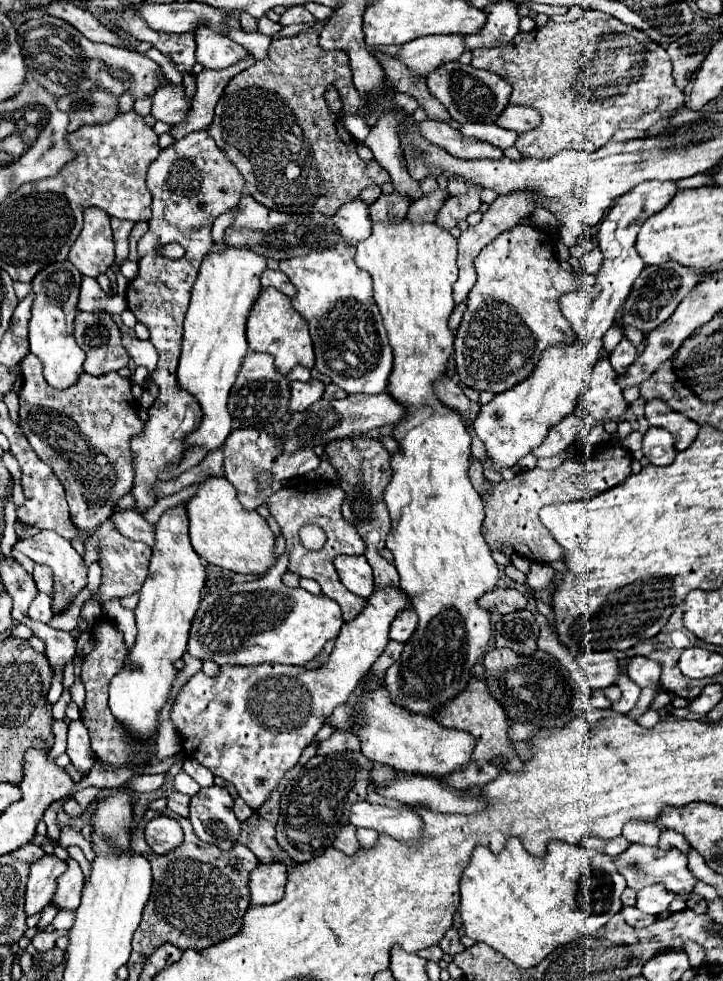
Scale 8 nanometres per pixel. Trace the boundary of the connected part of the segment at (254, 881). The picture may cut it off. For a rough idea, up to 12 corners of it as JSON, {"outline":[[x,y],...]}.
{"outline":[[260,863],[250,873],[252,905],[272,905],[286,885],[284,863]]}

